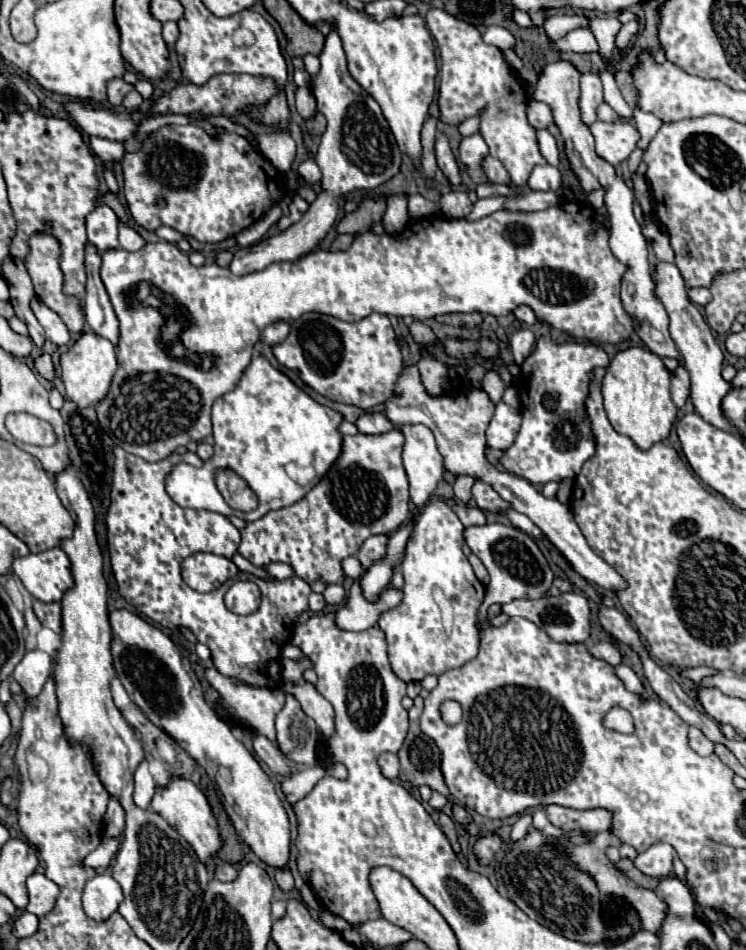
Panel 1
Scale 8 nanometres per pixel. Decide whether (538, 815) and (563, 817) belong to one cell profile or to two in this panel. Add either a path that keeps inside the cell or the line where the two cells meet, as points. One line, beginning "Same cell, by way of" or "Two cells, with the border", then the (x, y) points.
Two cells, with the border (544, 807), (544, 809), (547, 811), (547, 816), (549, 817), (551, 824), (553, 824), (553, 826), (556, 826), (558, 829), (563, 829), (567, 832)

